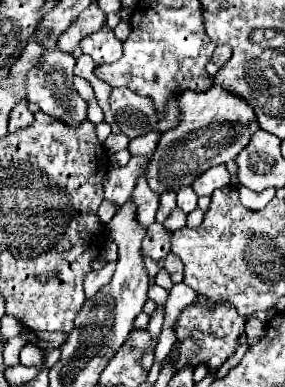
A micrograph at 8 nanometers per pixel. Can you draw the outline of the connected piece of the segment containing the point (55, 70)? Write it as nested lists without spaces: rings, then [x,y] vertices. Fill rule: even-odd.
[[[45,49],[43,61],[39,61],[39,65],[27,73],[27,99],[39,105],[43,113],[49,113],[67,125],[79,125],[87,119],[87,103],[73,87],[73,67],[75,57],[71,53],[63,53],[61,49]]]

